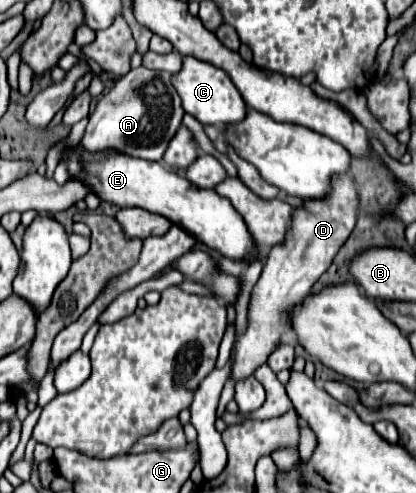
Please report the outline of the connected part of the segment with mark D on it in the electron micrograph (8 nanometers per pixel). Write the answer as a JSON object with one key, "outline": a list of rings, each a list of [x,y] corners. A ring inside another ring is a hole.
{"outline":[[[352,173],[346,177],[334,177],[334,193],[326,201],[306,201],[306,209],[294,209],[294,221],[290,221],[290,237],[286,245],[276,245],[264,263],[262,275],[252,289],[248,309],[248,329],[236,341],[234,371],[230,377],[236,381],[246,379],[254,369],[266,363],[268,355],[276,349],[284,331],[290,331],[288,313],[294,309],[320,275],[330,267],[334,255],[352,233],[358,217],[358,189]]]}

